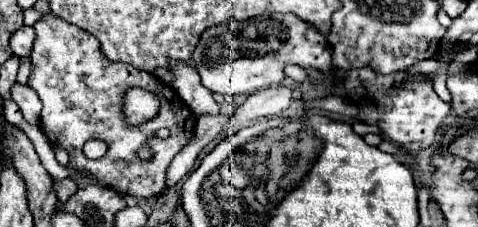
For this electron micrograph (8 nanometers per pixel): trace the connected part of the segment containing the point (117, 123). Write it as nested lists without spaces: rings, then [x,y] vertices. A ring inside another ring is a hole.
[[[46,16],[36,24],[36,42],[30,54],[32,72],[28,78],[28,86],[40,96],[42,100],[42,114],[40,124],[42,132],[52,144],[62,146],[68,150],[70,166],[78,172],[92,174],[100,182],[116,188],[120,194],[130,194],[134,198],[148,198],[158,196],[166,190],[166,168],[172,158],[190,142],[194,130],[194,114],[180,102],[180,96],[168,86],[158,82],[150,72],[136,70],[134,66],[112,62],[104,58],[100,50],[100,42],[92,38],[92,34],[70,26],[64,20],[54,16]],[[130,86],[140,86],[144,90],[154,92],[160,98],[160,112],[154,120],[142,126],[128,126],[124,122],[124,114],[120,110],[124,90]],[[168,128],[168,138],[158,138],[156,130]],[[100,138],[110,144],[106,156],[98,160],[90,160],[82,154],[84,142]],[[142,144],[150,144],[154,158],[144,162],[138,158],[136,150]]]

